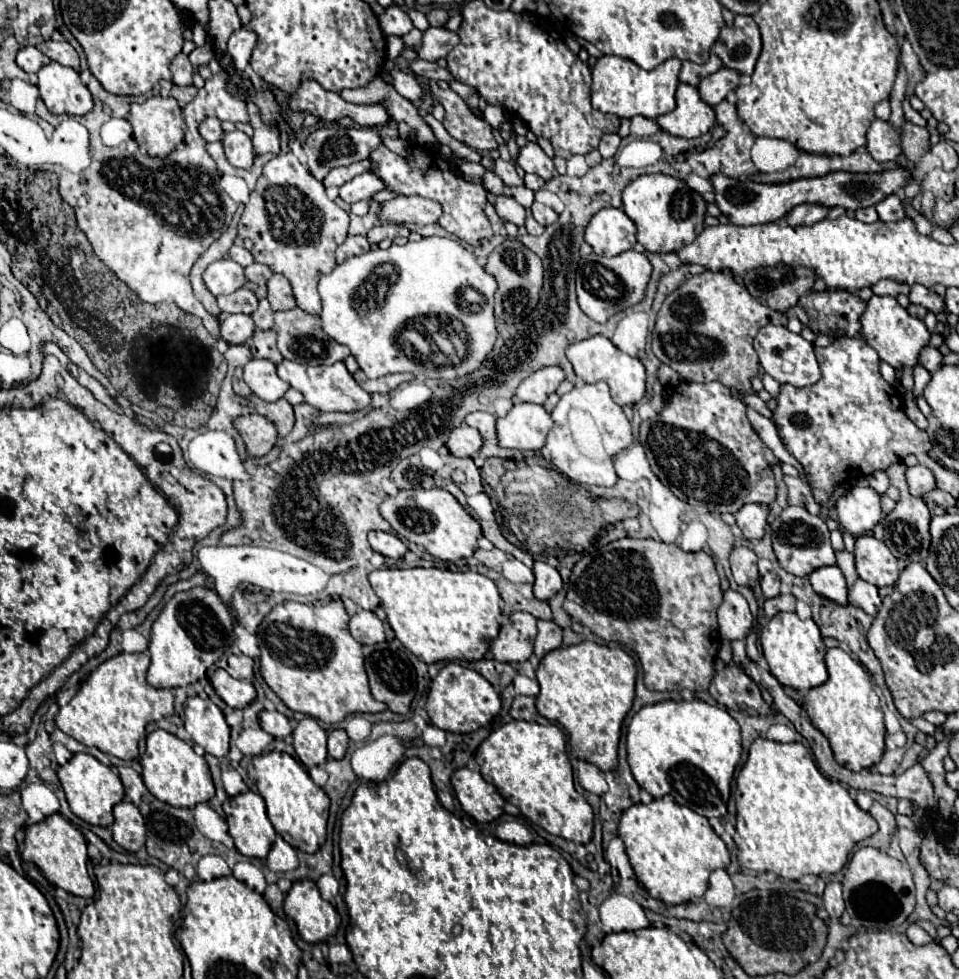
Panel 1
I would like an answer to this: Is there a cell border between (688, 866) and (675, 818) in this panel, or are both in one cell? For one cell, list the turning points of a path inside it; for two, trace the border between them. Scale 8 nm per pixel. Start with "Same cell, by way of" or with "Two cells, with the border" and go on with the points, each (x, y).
Same cell, by way of (683, 842)

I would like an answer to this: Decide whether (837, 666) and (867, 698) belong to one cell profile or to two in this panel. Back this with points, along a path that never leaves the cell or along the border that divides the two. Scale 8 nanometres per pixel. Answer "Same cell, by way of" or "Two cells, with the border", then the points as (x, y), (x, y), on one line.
Same cell, by way of (844, 688)

